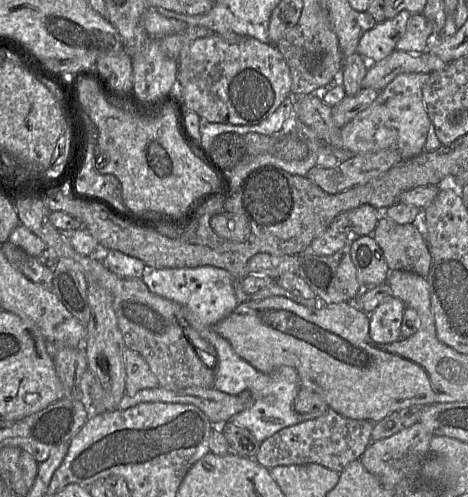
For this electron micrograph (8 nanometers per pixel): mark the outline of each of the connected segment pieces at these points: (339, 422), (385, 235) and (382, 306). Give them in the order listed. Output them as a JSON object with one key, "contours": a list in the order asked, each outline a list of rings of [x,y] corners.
{"contours":[[[[332,409],[324,415],[302,421],[276,432],[260,443],[255,460],[267,469],[277,466],[320,464],[340,473],[350,462],[360,459],[372,442],[375,422],[344,417]]],[[[382,213],[373,238],[382,249],[390,271],[403,270],[428,276],[431,253],[421,225],[399,225]]],[[[397,297],[385,298],[370,313],[369,334],[379,344],[389,344],[401,340],[401,322],[406,305]]]]}

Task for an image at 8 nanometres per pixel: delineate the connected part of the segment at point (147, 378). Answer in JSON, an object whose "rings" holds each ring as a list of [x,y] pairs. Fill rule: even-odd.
{"rings":[[[126,347],[125,350],[125,390],[129,396],[138,391],[159,387],[159,381],[151,371],[145,359],[136,351]]]}

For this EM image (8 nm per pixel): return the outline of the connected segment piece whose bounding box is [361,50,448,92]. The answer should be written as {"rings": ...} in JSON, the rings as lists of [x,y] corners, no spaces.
{"rings":[[[395,50],[369,67],[361,85],[362,88],[372,88],[379,92],[399,74],[431,74],[444,69],[447,64],[428,50],[420,53]]]}

